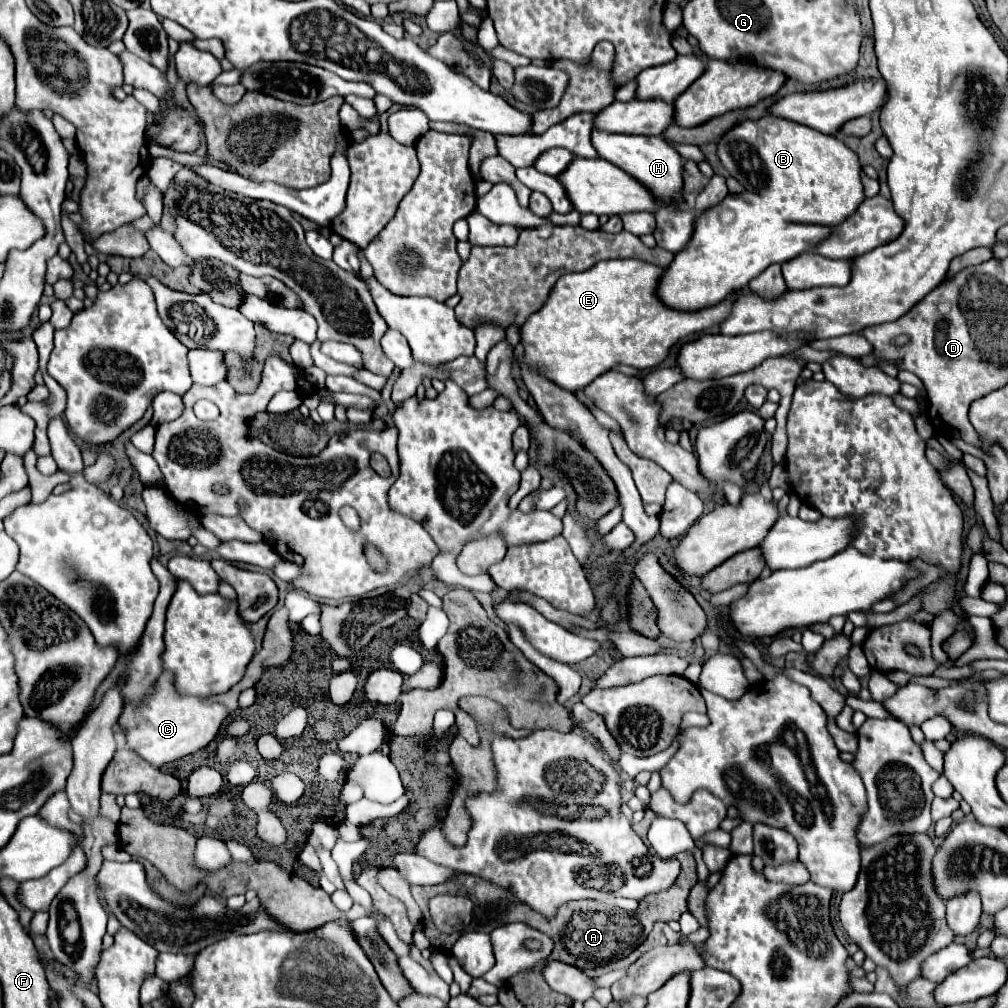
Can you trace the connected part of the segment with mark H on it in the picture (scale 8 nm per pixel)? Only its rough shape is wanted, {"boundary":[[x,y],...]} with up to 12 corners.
{"boundary":[[593,130],[599,158],[659,206],[687,206],[683,156],[661,136]]}

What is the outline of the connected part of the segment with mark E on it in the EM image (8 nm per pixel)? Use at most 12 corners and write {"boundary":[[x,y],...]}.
{"boundary":[[603,260],[561,276],[519,328],[573,392],[617,364],[663,362],[721,324],[727,300],[675,312],[659,266]]}

